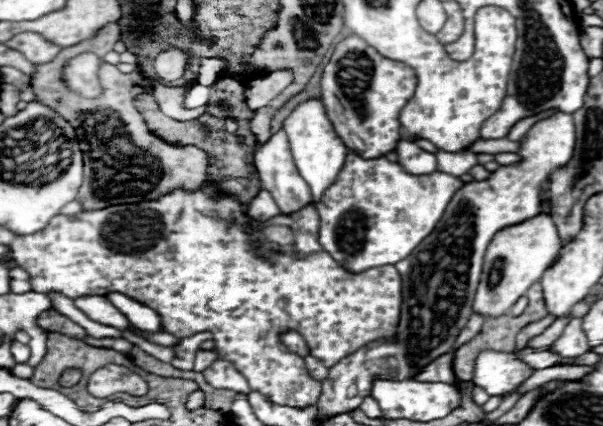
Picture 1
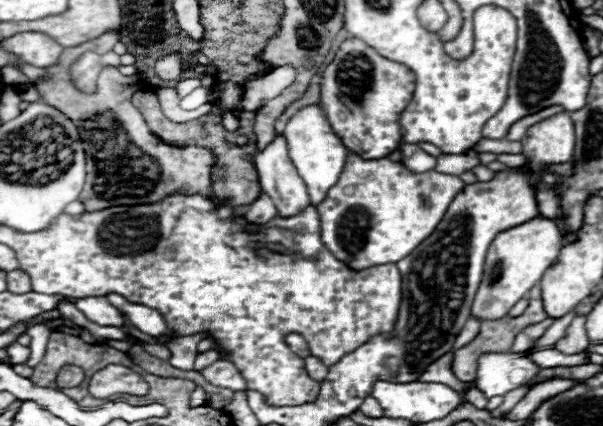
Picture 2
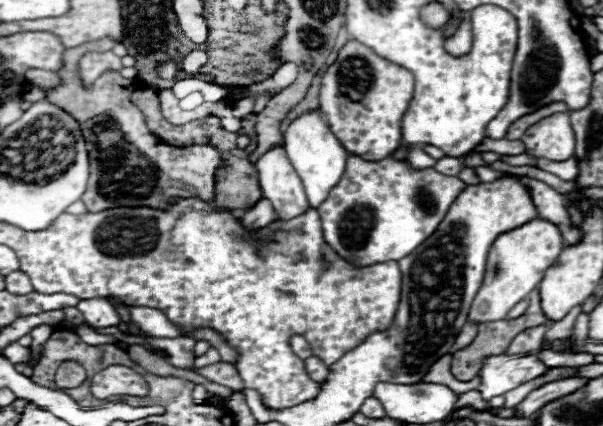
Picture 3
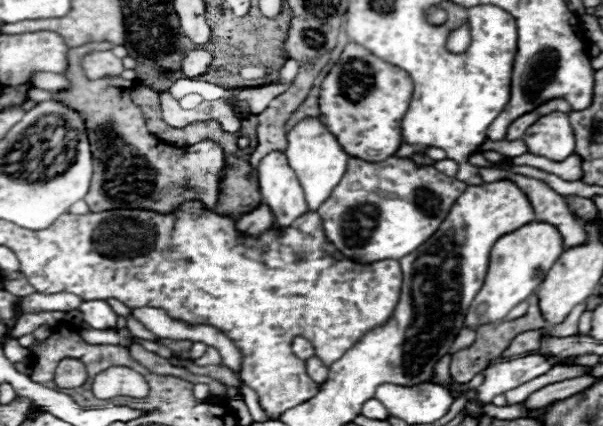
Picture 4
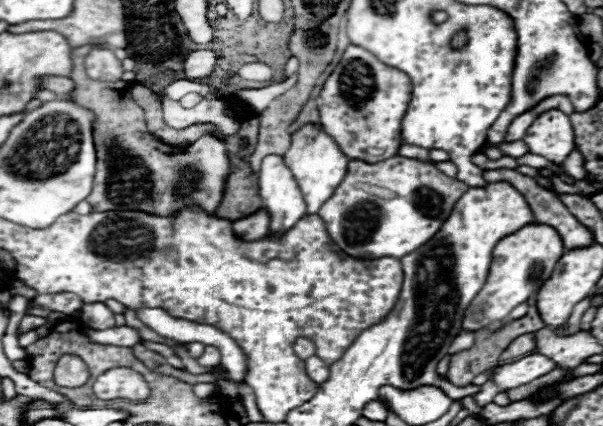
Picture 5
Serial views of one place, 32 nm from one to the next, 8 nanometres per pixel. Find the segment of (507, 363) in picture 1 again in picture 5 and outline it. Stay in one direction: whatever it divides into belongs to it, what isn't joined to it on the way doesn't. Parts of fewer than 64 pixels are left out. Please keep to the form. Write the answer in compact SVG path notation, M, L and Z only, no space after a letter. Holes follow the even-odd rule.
M538 352L514 362L514 364L506 364L506 366L496 366L492 368L490 376L492 380L486 382L482 386L482 390L474 396L476 406L484 408L486 404L492 402L492 398L500 392L506 392L510 388L518 388L522 384L528 384L548 372L552 372L556 368L556 362L552 358L546 358Z

